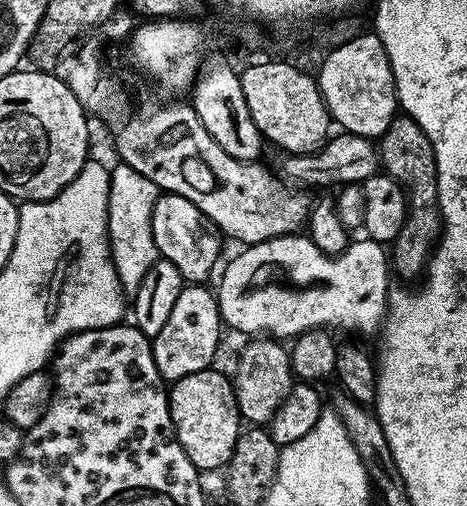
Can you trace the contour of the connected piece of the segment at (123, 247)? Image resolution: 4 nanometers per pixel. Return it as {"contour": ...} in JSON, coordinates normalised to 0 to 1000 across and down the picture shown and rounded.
{"contour":[[[261,318],[236,332],[238,372],[233,374],[233,421],[229,423],[229,460],[238,466],[238,514],[255,542],[255,559],[266,577],[285,579],[302,563],[306,543],[343,510],[336,484],[328,476],[328,405],[345,383],[340,370],[302,350],[293,334],[276,334]]]}

